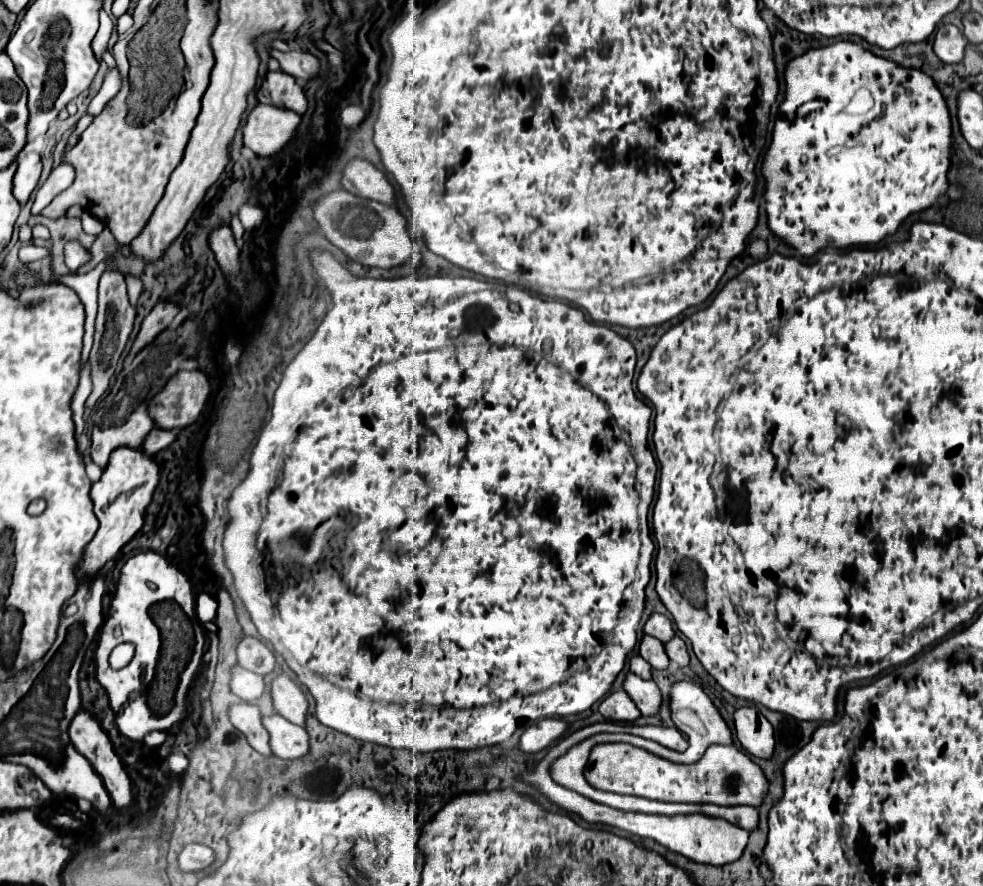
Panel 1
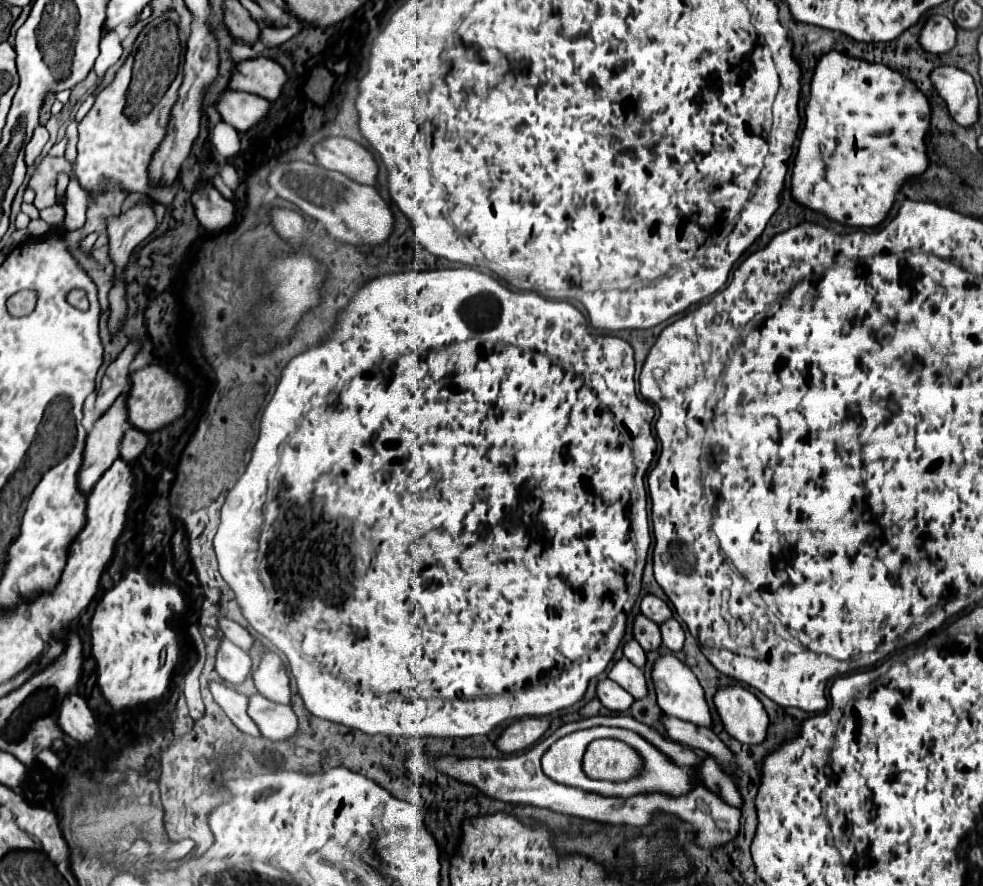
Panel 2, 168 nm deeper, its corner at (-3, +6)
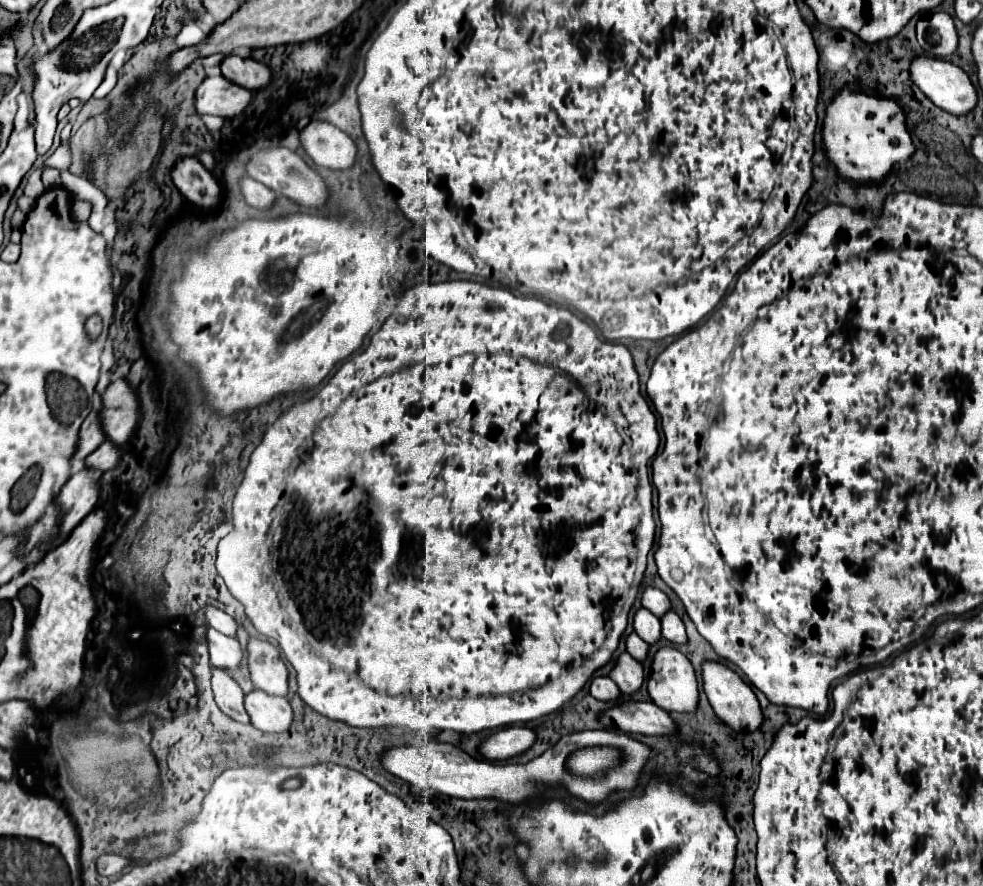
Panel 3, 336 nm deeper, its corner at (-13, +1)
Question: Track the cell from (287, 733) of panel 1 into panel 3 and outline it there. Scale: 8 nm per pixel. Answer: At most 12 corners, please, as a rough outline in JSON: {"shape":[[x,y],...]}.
{"shape":[[246,695],[252,725],[286,733],[294,719],[286,697]]}

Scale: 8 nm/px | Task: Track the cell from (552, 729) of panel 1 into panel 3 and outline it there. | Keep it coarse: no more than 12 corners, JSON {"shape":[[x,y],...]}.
{"shape":[[514,725],[480,745],[488,759],[506,761],[536,743],[536,731]]}

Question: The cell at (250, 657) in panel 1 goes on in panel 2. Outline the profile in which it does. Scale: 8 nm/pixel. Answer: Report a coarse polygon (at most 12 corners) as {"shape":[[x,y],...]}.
{"shape":[[220,618],[222,634],[250,650],[254,638],[236,622]]}

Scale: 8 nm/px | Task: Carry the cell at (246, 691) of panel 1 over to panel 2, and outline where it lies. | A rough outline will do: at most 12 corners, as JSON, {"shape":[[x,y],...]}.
{"shape":[[222,638],[216,672],[230,684],[250,674],[250,656]]}

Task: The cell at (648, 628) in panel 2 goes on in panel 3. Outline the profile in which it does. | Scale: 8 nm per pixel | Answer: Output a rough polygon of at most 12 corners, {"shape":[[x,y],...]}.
{"shape":[[648,609],[634,615],[634,631],[654,645],[662,639],[662,625]]}

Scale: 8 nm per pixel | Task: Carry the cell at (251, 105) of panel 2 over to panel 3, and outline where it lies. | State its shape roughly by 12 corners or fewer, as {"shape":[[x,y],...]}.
{"shape":[[222,75],[196,89],[198,113],[232,119],[252,103],[252,93]]}

